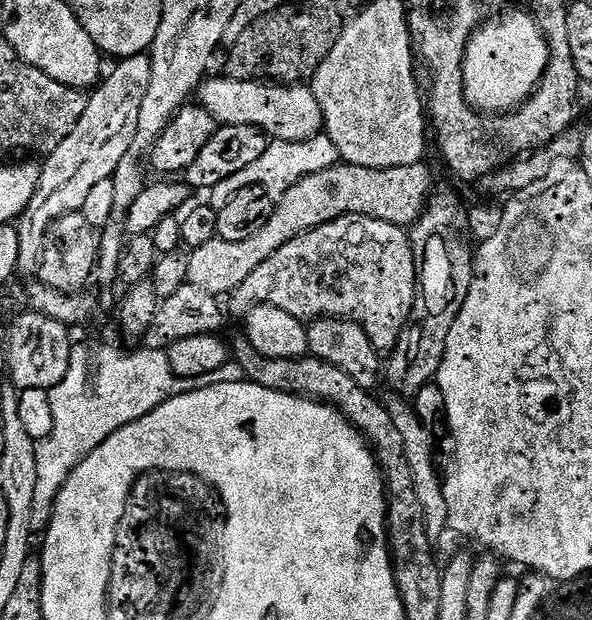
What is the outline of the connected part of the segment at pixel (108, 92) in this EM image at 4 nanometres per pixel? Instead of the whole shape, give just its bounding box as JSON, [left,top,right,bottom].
[16,54,153,276]

